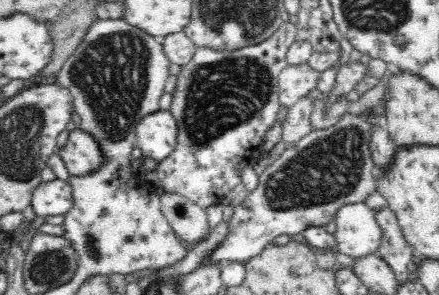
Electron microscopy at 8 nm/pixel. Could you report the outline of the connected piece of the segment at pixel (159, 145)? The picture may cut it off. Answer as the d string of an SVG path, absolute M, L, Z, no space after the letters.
M156 111L138 119L136 125L137 147L146 157L158 161L166 159L178 142L178 125L175 115L168 111Z

